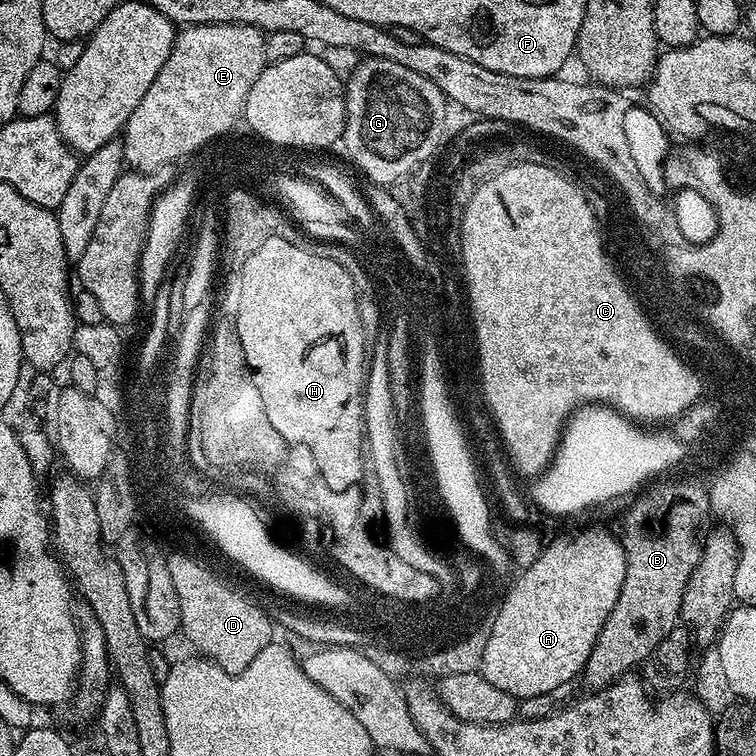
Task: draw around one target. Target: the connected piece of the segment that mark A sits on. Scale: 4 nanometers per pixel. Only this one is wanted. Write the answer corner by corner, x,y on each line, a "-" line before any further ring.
585,530
561,534
556,541
545,543
544,552
529,568
517,575
519,585
512,593
504,612
496,620
496,633
490,634
488,649
482,654
478,669
486,682
494,682
498,690
517,698
534,694
556,694
563,684
579,677
584,663
594,650
594,642
618,602
622,582
626,578
624,545
608,532

